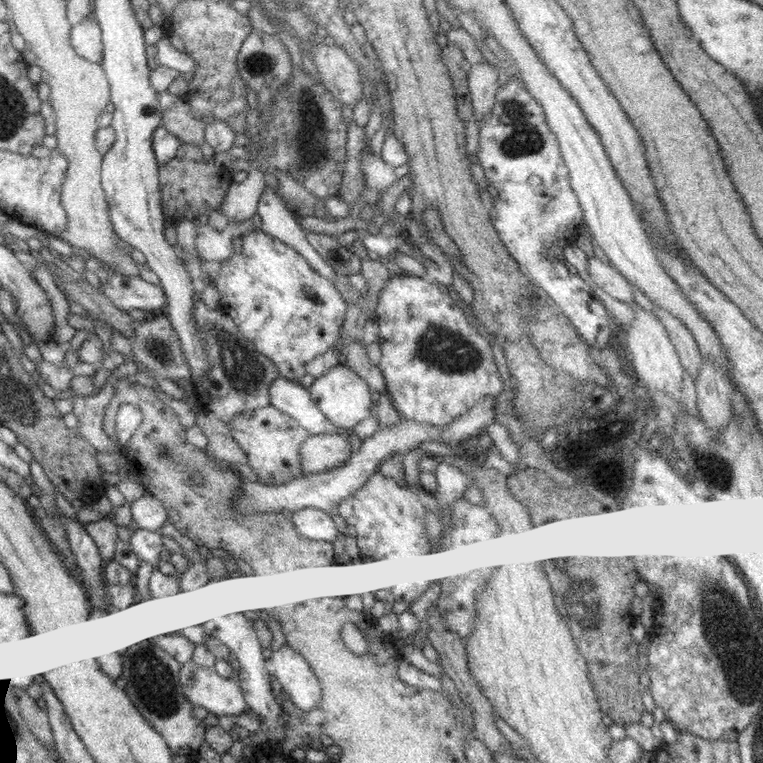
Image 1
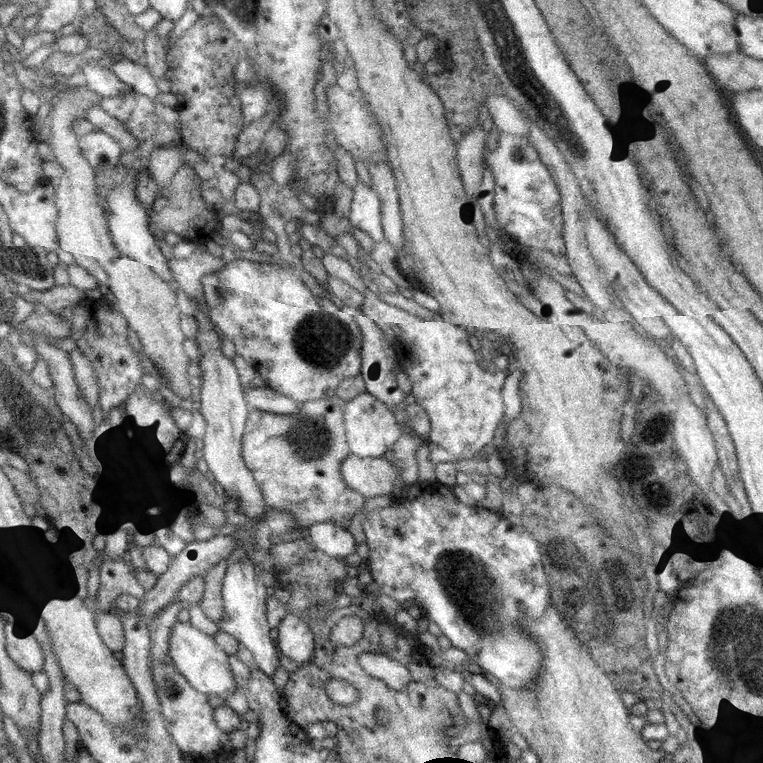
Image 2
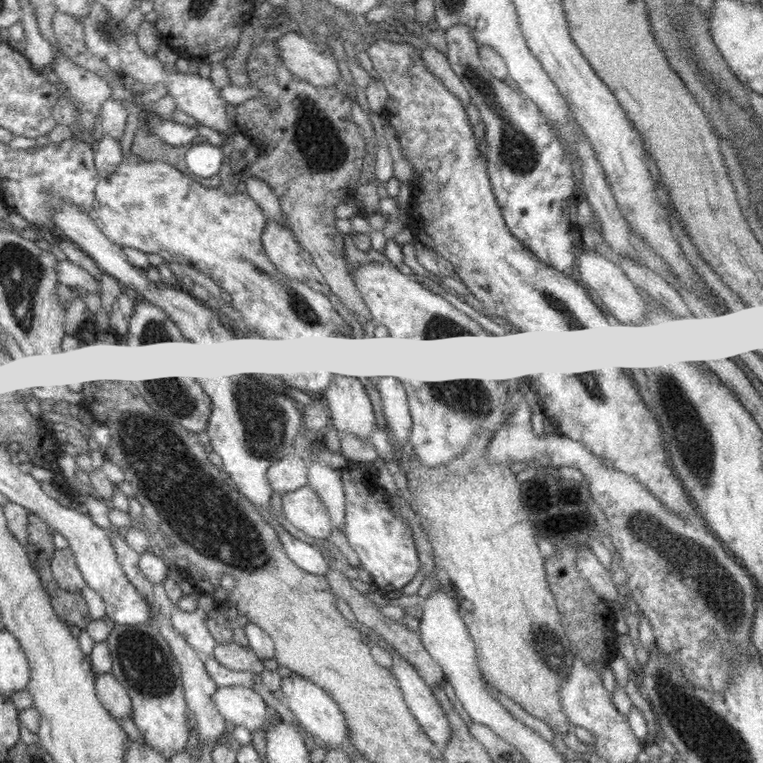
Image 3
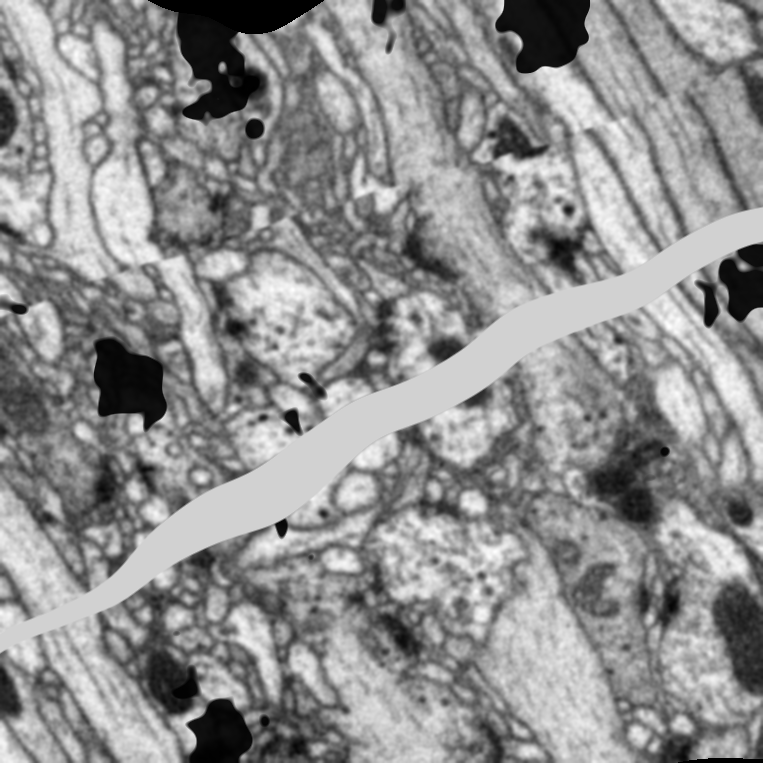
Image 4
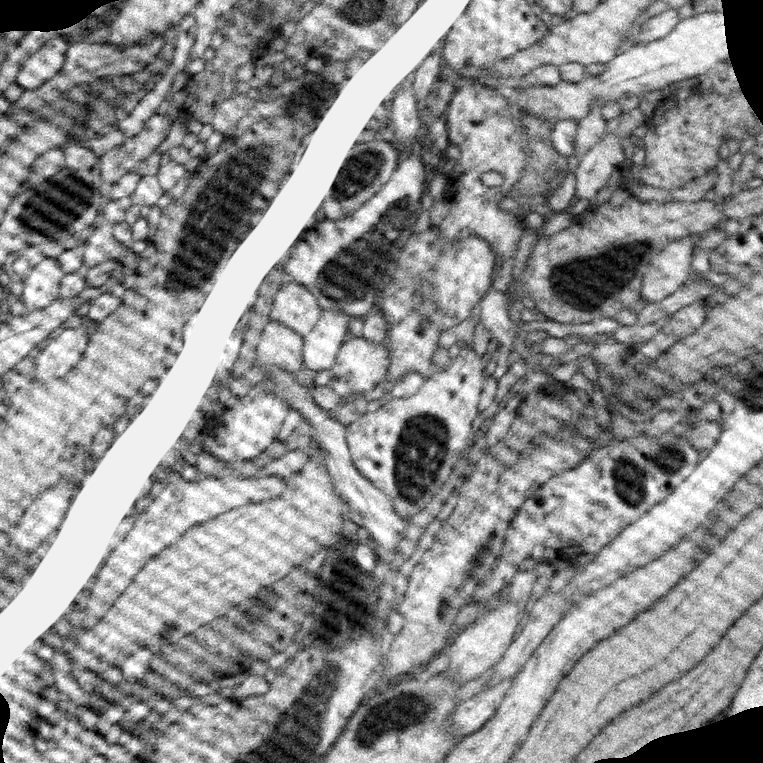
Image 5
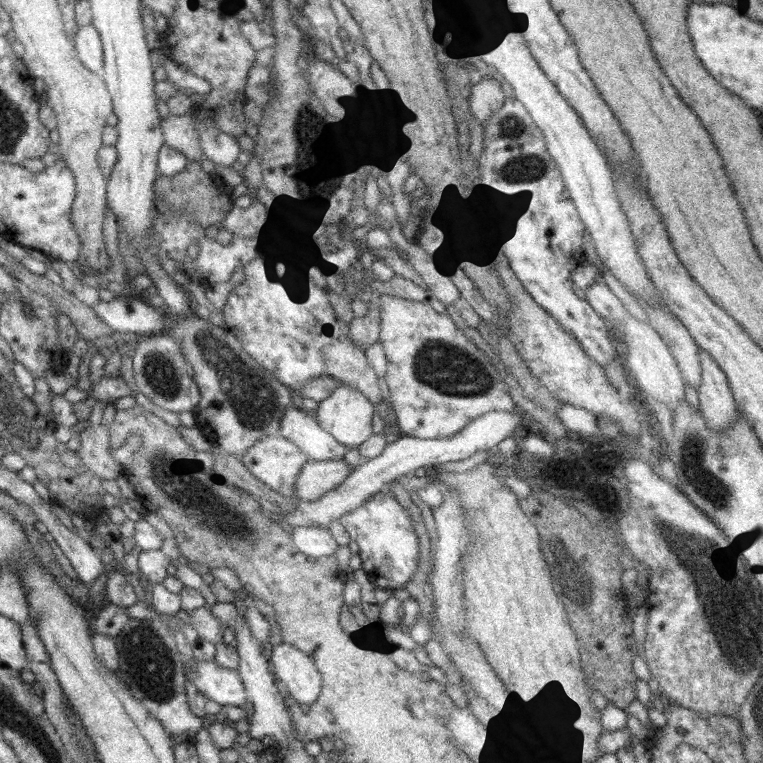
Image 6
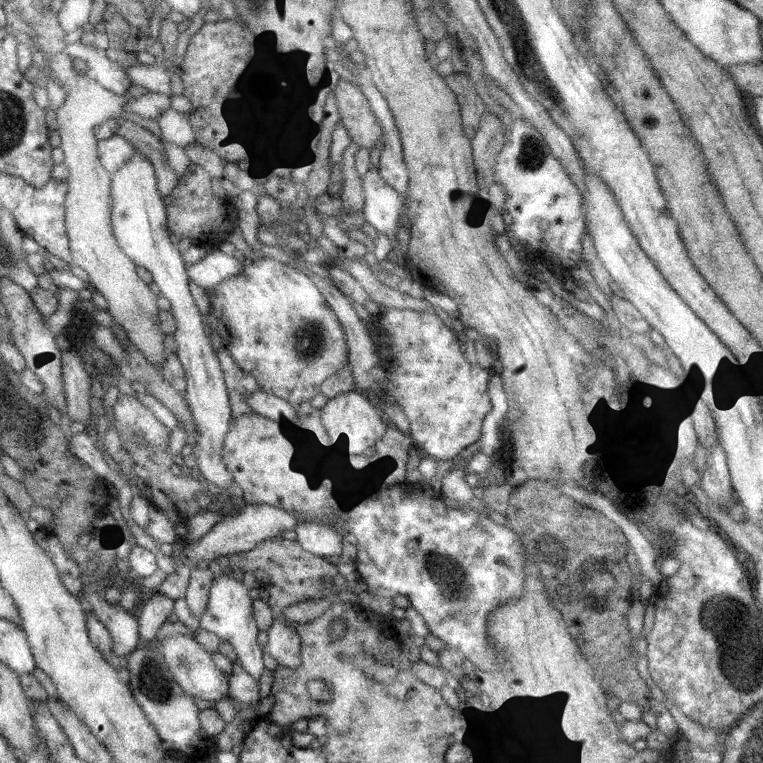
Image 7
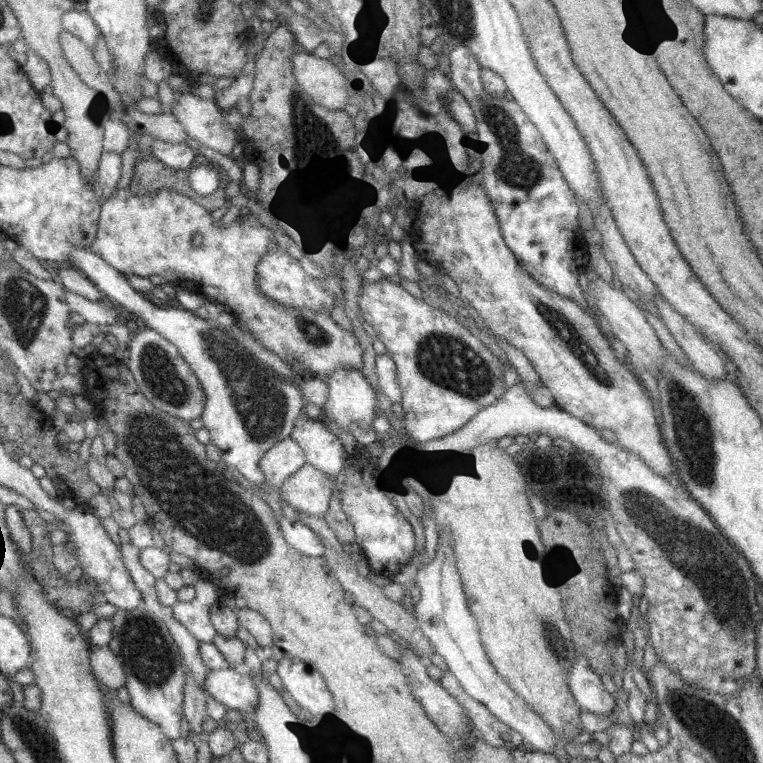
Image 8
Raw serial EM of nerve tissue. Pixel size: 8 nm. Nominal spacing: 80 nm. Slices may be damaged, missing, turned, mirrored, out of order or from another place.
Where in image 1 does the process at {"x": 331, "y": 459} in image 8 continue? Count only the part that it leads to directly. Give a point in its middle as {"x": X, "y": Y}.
{"x": 287, "y": 398}

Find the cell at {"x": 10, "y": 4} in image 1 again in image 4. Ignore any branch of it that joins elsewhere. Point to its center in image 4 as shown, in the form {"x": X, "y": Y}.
{"x": 68, "y": 100}

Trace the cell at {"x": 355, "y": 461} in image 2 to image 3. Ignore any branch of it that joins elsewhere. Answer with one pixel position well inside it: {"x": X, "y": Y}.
{"x": 303, "y": 510}

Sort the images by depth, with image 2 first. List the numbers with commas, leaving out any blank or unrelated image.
2, 7, 4, 1, 6, 5, 8, 3

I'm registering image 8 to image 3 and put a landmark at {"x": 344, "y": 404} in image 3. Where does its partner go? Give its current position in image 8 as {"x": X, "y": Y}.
{"x": 342, "y": 384}

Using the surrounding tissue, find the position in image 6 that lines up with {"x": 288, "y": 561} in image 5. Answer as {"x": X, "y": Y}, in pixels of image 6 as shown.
{"x": 523, "y": 523}

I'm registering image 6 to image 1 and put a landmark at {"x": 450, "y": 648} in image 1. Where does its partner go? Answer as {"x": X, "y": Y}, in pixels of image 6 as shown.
{"x": 448, "y": 637}

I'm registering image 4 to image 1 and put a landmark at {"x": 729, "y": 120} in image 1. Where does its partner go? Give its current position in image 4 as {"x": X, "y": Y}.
{"x": 734, "y": 118}

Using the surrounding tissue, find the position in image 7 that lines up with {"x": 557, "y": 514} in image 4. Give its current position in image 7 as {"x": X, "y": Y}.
{"x": 541, "y": 505}

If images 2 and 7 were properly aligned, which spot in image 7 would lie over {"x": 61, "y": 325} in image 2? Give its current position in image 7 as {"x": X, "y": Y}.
{"x": 46, "y": 324}

